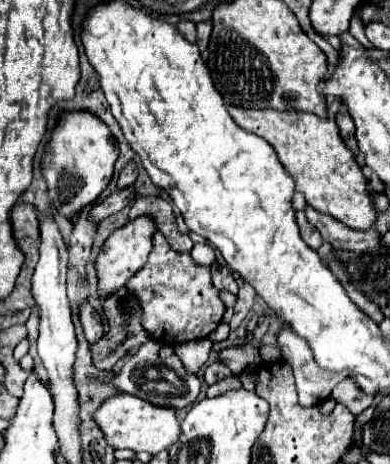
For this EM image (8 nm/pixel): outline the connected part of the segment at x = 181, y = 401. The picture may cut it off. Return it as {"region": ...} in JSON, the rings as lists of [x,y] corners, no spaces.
{"region":[[[149,340],[147,344],[143,344],[139,348],[139,352],[123,366],[123,370],[115,376],[115,388],[119,392],[127,392],[133,396],[139,396],[143,400],[149,400],[153,404],[171,404],[175,408],[183,408],[191,402],[195,402],[199,390],[201,390],[201,382],[197,376],[187,374],[181,360],[173,354],[167,360],[159,360],[157,352],[159,352],[161,344],[155,340]]]}

